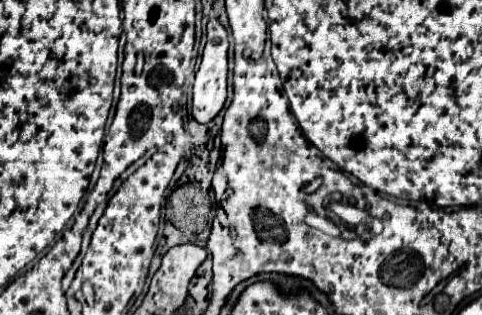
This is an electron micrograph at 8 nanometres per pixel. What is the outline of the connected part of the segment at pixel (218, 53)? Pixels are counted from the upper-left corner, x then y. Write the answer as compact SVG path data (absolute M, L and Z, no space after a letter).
M209 22L207 32L211 36L207 36L207 46L193 84L191 114L197 122L213 120L227 100L227 32L219 22Z

